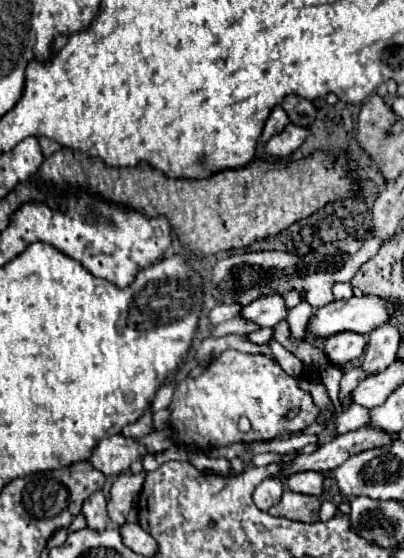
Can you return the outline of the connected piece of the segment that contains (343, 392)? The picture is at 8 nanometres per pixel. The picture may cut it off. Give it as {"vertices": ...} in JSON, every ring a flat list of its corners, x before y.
{"vertices":[[351,369,351,371,345,371,343,379,341,379,341,389,339,389,339,399,341,399,341,405,351,405,350,393,357,387,359,381,363,381,367,377,367,373,363,373,363,369]]}

